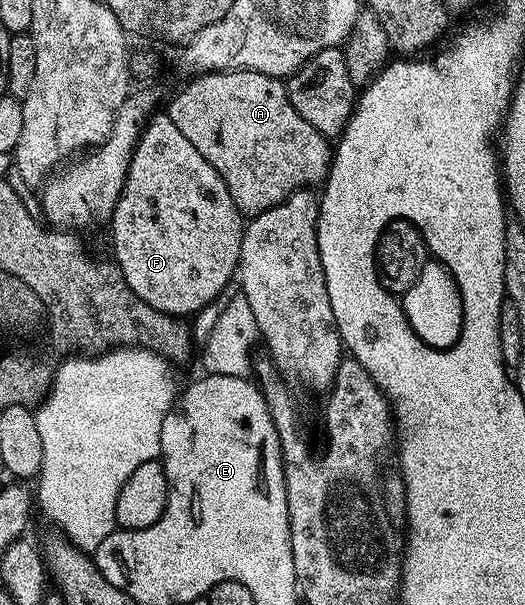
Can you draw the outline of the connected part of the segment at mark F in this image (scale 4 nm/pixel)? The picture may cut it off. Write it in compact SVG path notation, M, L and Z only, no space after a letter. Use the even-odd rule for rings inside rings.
M156 112L143 126L123 190L109 218L110 225L111 249L115 252L113 260L119 266L129 291L149 307L170 317L187 319L202 313L206 305L220 300L218 297L223 288L236 276L244 214L233 203L233 195L229 195L229 187L225 187L221 175L213 171L213 163L209 163L209 159L205 159L205 155L201 155L185 135L181 135L177 123L173 123L166 112Z

